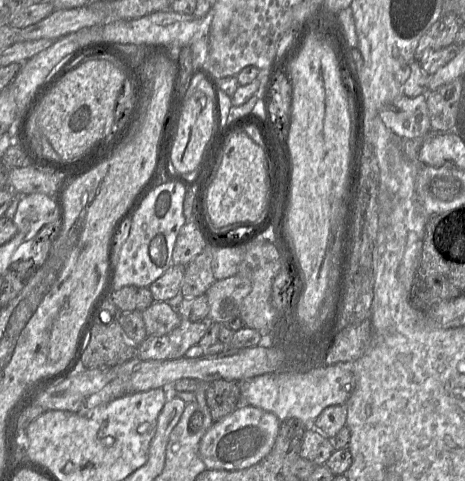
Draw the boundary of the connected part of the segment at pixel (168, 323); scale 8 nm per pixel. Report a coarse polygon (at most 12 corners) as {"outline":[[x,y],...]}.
{"outline":[[153,302],[142,312],[148,336],[163,336],[182,321],[177,308]]}

